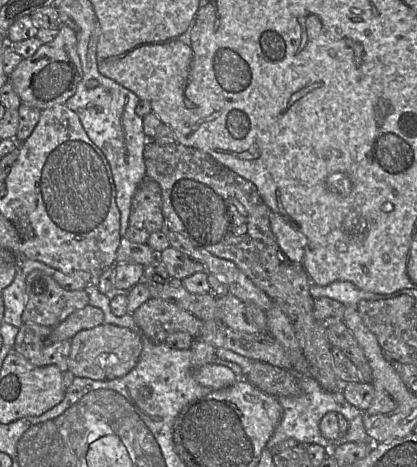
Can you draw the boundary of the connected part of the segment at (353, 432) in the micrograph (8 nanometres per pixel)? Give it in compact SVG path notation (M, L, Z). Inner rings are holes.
M299 375L301 393L295 397L277 397L283 409L282 418L274 430L272 436L266 443L266 448L271 450L278 443L293 438L299 444L319 444L331 449L338 441L343 442L367 442L370 441L362 420L363 412L353 406L344 397L341 389L335 392L325 391L311 375ZM327 412L337 412L342 414L348 421L348 431L338 441L329 441L320 432L320 420Z

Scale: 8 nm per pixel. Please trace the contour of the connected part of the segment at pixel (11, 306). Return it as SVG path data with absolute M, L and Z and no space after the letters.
M19 258L18 270L12 283L1 292L5 306L3 321L18 328L23 324L22 315L27 302L26 277L33 270L41 270L50 276L56 272L56 269L42 262Z

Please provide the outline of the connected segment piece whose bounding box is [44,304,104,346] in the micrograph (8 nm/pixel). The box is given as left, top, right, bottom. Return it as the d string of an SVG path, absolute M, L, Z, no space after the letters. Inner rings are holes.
M88 304L70 314L64 321L52 327L51 334L44 340L44 345L71 340L79 331L91 329L104 323L102 309Z

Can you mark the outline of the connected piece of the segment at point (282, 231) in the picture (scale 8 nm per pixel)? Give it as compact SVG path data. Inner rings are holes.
M270 212L270 226L281 250L294 262L304 259L304 237L294 229L280 214Z

